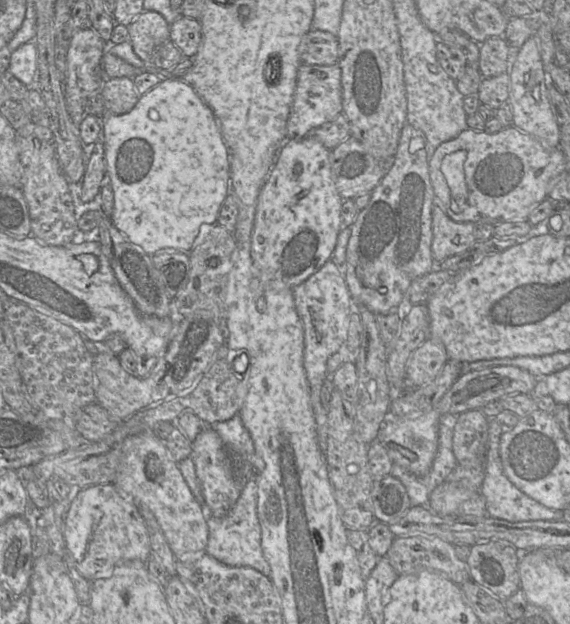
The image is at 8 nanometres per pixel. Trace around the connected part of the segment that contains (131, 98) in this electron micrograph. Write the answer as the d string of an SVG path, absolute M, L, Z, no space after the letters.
M130 77L107 78L100 90L106 112L125 114L136 105L139 94Z

